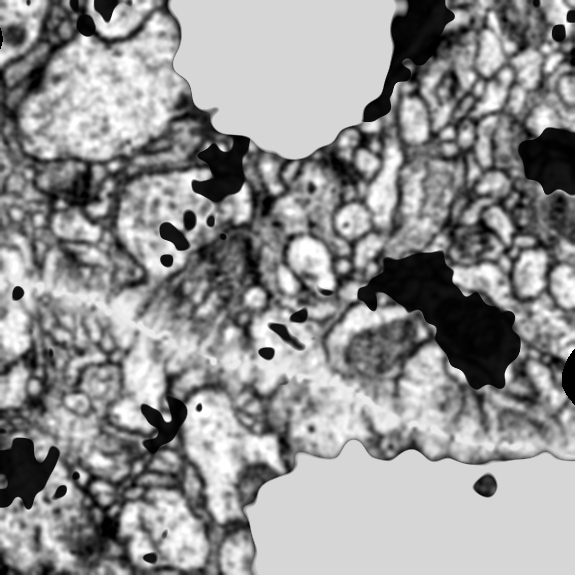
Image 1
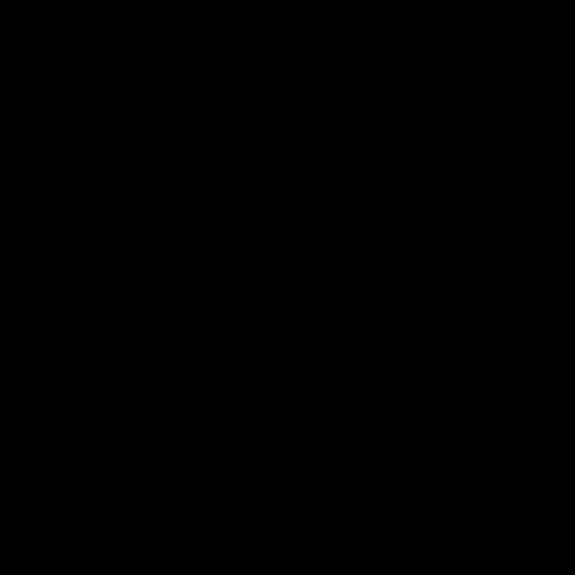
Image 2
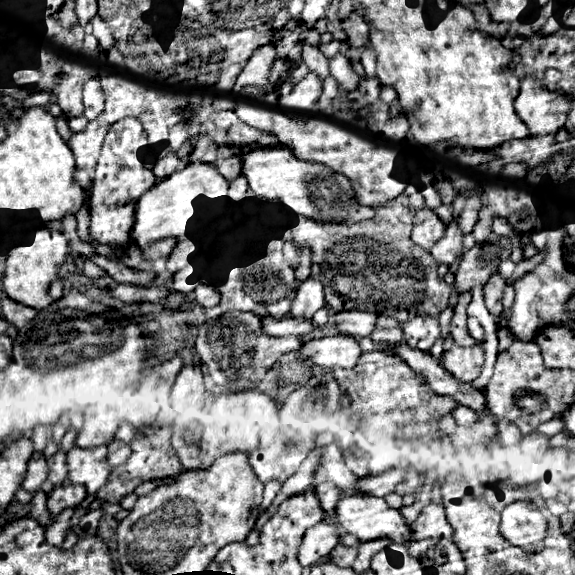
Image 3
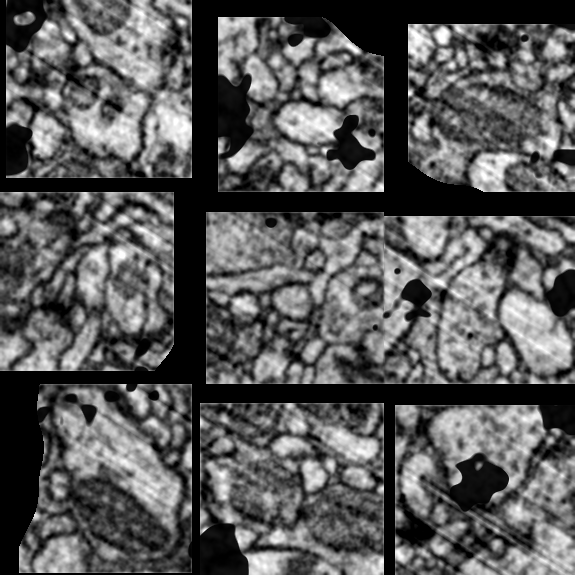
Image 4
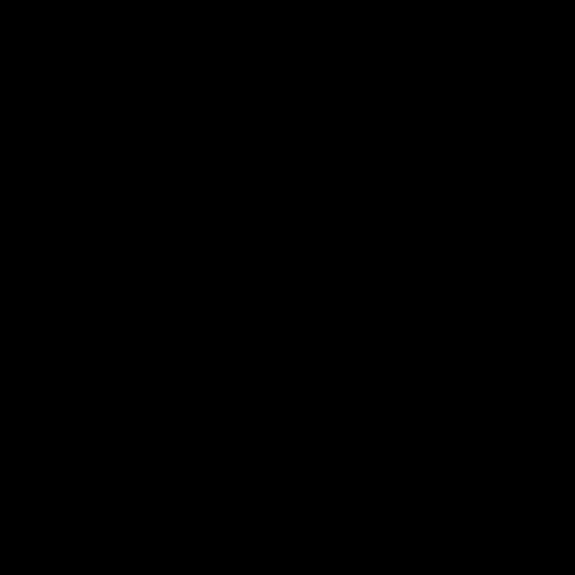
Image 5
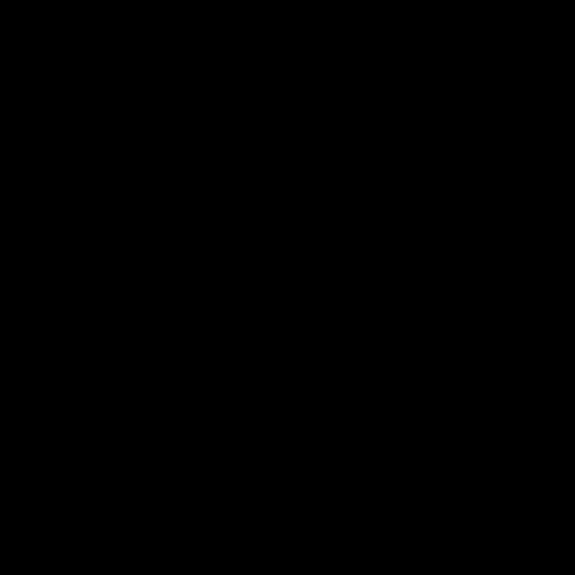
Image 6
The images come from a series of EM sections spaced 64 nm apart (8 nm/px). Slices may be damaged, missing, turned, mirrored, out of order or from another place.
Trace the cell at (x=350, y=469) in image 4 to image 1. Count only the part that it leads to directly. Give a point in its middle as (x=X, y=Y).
(x=353, y=222)

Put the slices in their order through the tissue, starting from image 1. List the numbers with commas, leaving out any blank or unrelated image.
1, 3, 4

